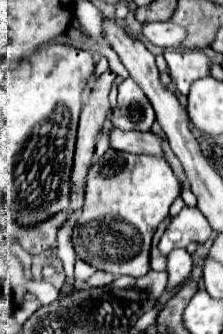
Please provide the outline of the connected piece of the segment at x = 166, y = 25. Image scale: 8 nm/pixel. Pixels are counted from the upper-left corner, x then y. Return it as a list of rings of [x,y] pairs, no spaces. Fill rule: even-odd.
[[[146,22],[142,24],[142,34],[160,48],[176,48],[184,38],[184,28],[170,22]]]

